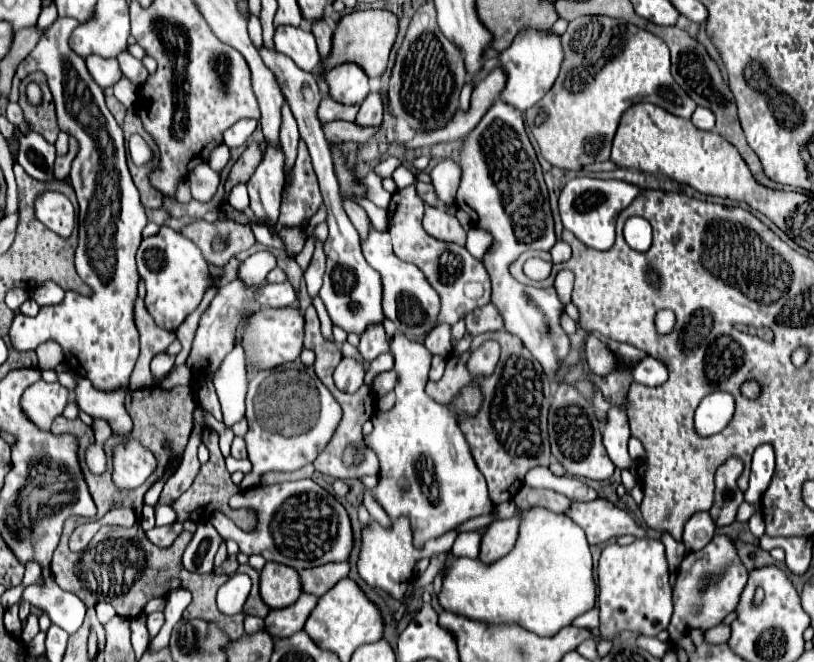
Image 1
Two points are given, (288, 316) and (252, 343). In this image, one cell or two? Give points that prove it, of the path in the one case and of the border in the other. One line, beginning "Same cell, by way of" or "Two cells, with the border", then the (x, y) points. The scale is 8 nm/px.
Same cell, by way of (271, 328)

